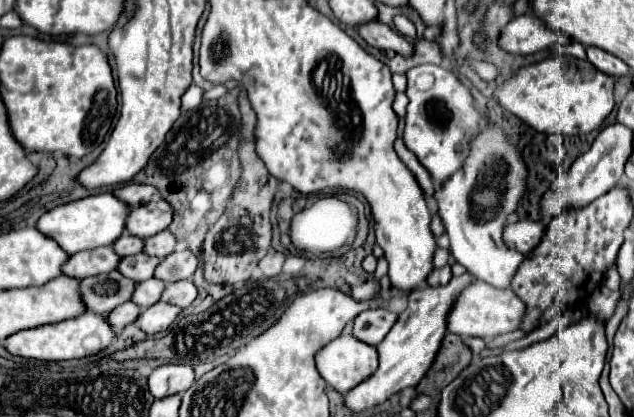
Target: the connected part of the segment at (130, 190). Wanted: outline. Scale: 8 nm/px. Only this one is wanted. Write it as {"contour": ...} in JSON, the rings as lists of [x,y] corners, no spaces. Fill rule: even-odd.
{"contour":[[[127,183],[127,185],[113,191],[113,195],[119,197],[121,201],[125,201],[125,205],[129,205],[129,207],[137,207],[137,205],[147,203],[155,193],[157,191],[151,185],[137,185],[137,183]]]}

